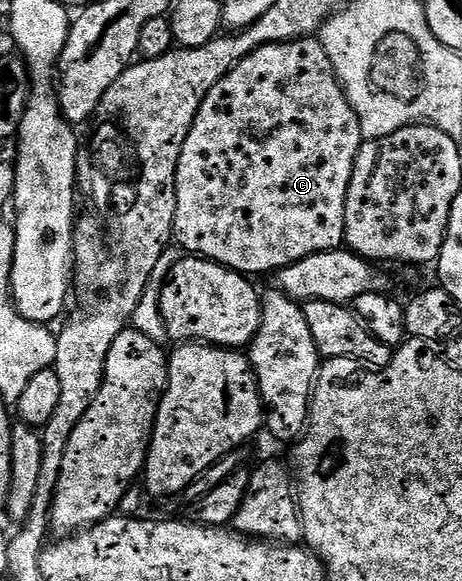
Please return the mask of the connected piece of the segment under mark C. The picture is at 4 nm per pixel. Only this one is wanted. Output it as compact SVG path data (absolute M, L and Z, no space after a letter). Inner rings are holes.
M304 38L261 46L256 52L246 56L209 90L208 96L200 104L200 110L192 129L189 130L189 136L185 139L176 174L177 210L174 235L177 237L177 244L179 240L178 247L184 253L201 256L204 260L212 260L225 265L226 268L232 268L234 272L244 274L252 274L251 272L275 274L289 267L290 264L297 263L298 260L340 247L345 240L345 202L353 178L355 159L359 147L364 142L361 122L346 92L343 91L342 84L335 76L333 66L329 62L329 54L325 54L325 46L318 38Z

